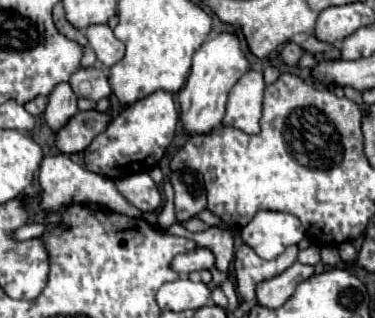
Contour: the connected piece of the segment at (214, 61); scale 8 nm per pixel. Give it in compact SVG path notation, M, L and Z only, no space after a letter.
M220 33L208 39L192 57L192 69L186 85L178 93L180 119L186 135L208 135L222 125L226 97L232 85L250 69L244 53L240 51L240 41L232 33Z

